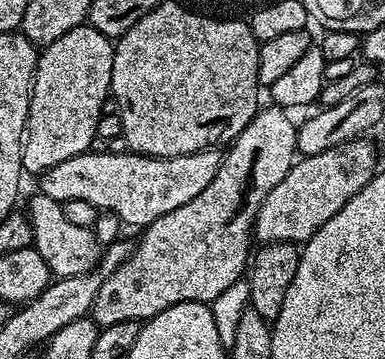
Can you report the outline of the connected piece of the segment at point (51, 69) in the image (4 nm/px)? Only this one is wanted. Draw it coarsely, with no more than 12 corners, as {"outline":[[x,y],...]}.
{"outline":[[82,26],[40,49],[21,167],[94,147],[110,37]]}

